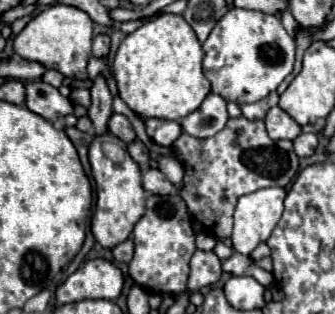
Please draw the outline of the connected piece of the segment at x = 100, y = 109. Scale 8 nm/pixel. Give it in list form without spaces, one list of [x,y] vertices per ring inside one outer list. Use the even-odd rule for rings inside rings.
[[[99,73],[93,79],[93,85],[91,85],[91,107],[89,107],[89,117],[91,117],[93,125],[95,125],[97,135],[107,133],[107,121],[109,121],[109,115],[111,115],[111,103],[113,103],[113,97],[109,93],[107,81],[105,81],[103,73]]]

